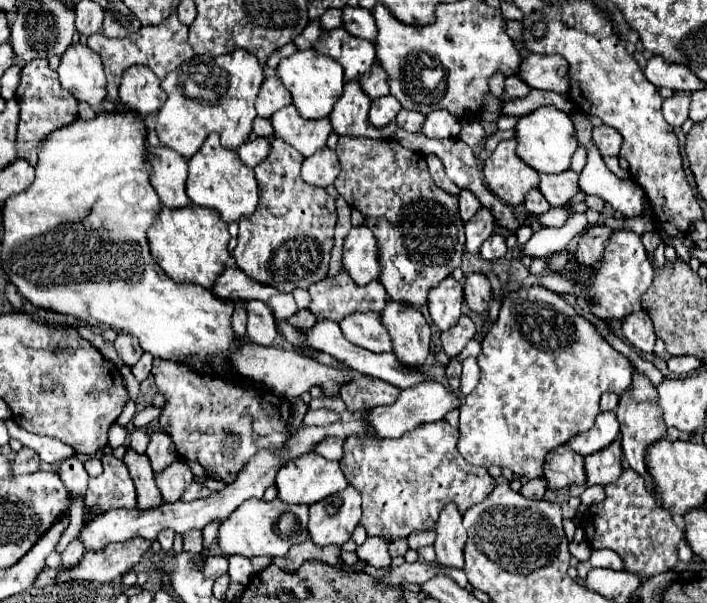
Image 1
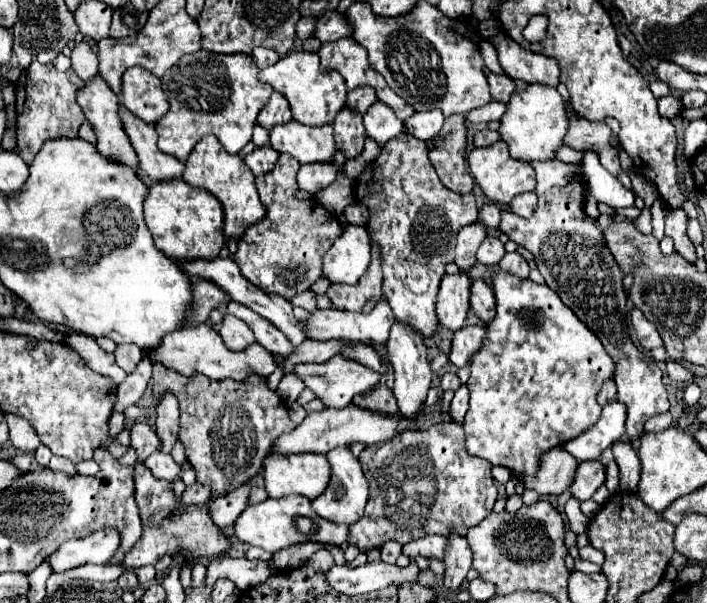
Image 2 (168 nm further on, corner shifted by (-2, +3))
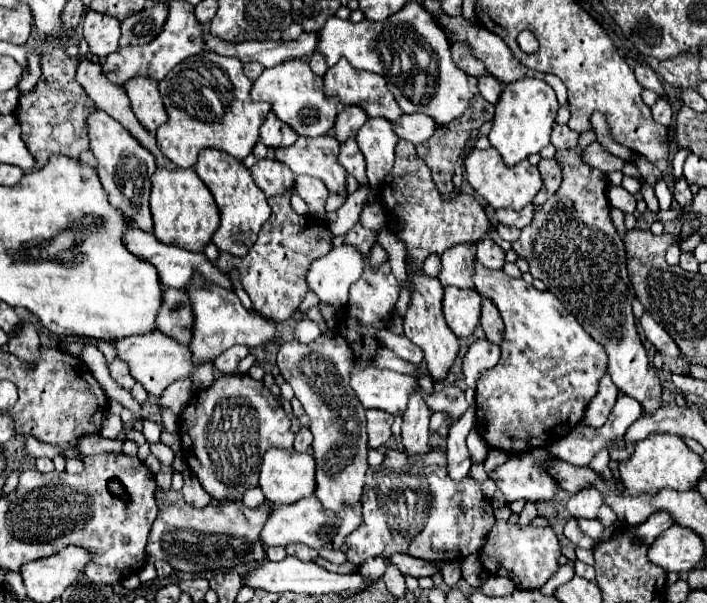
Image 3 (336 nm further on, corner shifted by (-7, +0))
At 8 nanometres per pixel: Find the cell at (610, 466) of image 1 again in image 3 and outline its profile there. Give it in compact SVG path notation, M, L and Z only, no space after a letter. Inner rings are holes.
M592 485L592 487L584 487L582 491L578 491L576 495L570 497L568 511L570 511L572 517L578 517L578 519L588 517L590 519L590 517L596 517L600 505L602 505L602 495Z

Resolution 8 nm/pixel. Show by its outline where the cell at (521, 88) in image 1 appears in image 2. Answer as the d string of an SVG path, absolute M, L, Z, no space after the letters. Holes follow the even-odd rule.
M489 74L487 80L489 80L489 88L491 88L493 100L499 100L499 102L509 100L509 96L515 90L515 80L511 80L505 74Z

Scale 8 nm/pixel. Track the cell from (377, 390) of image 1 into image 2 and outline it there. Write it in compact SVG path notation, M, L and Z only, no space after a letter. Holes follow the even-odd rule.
M381 382L377 388L357 396L353 400L353 404L357 404L359 408L369 408L373 412L385 412L387 416L393 416L393 412L397 412L397 400L393 396L393 392Z

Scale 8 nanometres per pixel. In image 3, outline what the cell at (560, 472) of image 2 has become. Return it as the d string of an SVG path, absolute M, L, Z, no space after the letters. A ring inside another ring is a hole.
M526 451L526 455L510 457L504 465L496 467L492 479L508 503L526 499L532 503L550 501L560 489L558 479L550 475L546 463L554 457L548 451Z

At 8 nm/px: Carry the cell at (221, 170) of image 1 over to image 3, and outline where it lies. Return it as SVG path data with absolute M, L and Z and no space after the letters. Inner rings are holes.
M212 147L202 149L194 165L194 171L212 191L220 209L220 227L214 233L212 243L216 243L218 249L230 255L246 257L250 247L254 245L254 239L258 237L258 231L262 229L264 221L270 217L270 207L266 203L262 189L254 183L250 171L240 161L234 161L226 151L220 149L212 149Z

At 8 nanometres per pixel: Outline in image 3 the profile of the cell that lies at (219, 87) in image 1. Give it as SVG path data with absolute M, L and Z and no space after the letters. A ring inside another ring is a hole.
M202 53L182 61L166 79L160 81L160 93L168 111L168 121L156 131L160 151L176 167L192 167L198 151L216 147L242 161L252 153L258 141L258 129L270 111L270 103L250 97L252 81L244 75L244 63L236 57Z

